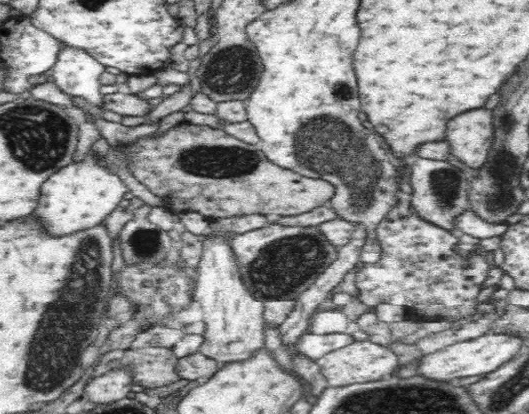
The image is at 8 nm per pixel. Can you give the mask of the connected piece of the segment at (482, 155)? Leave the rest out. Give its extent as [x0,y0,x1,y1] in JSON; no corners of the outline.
[444,107,493,171]

